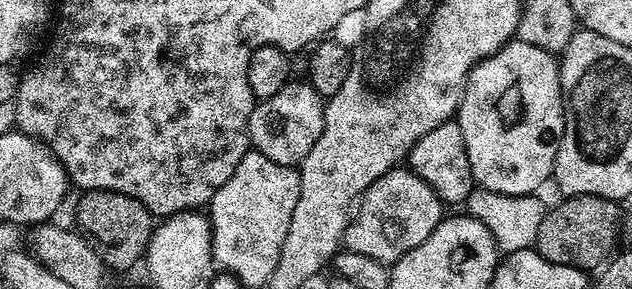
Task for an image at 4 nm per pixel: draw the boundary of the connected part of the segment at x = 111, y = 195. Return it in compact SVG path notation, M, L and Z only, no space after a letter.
M88 189L81 194L78 201L78 225L83 237L100 255L107 270L130 269L141 262L149 247L150 237L156 226L155 218L140 203L140 199L132 199L123 193L107 189Z

